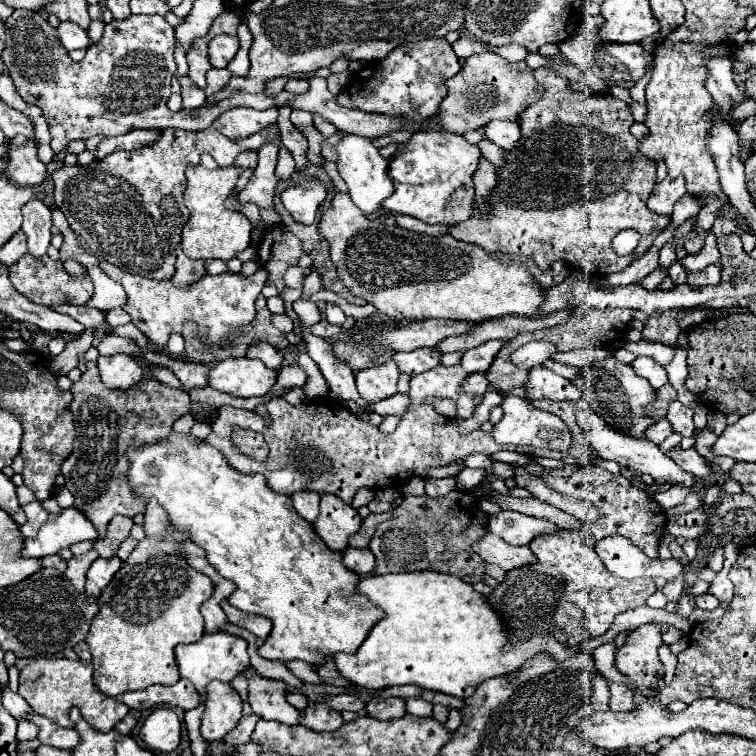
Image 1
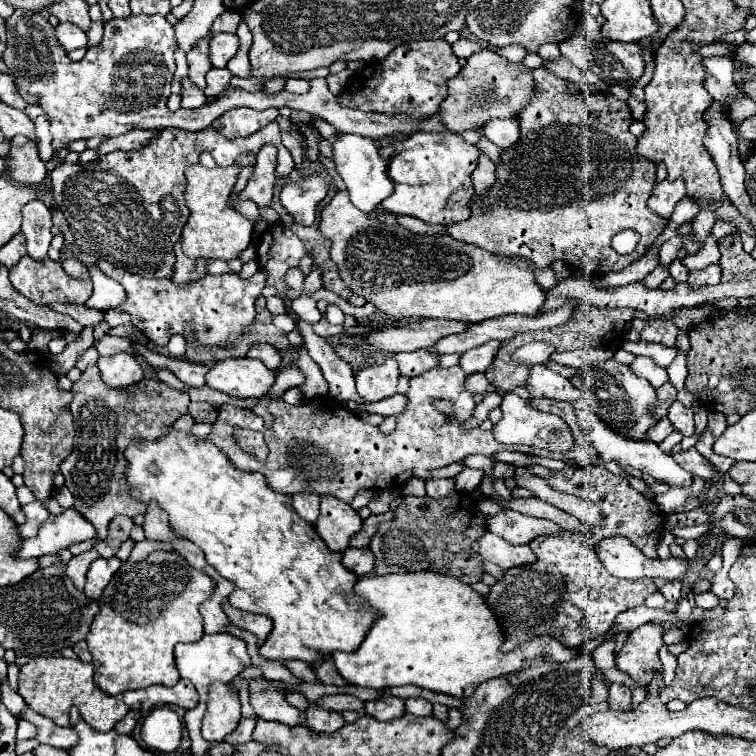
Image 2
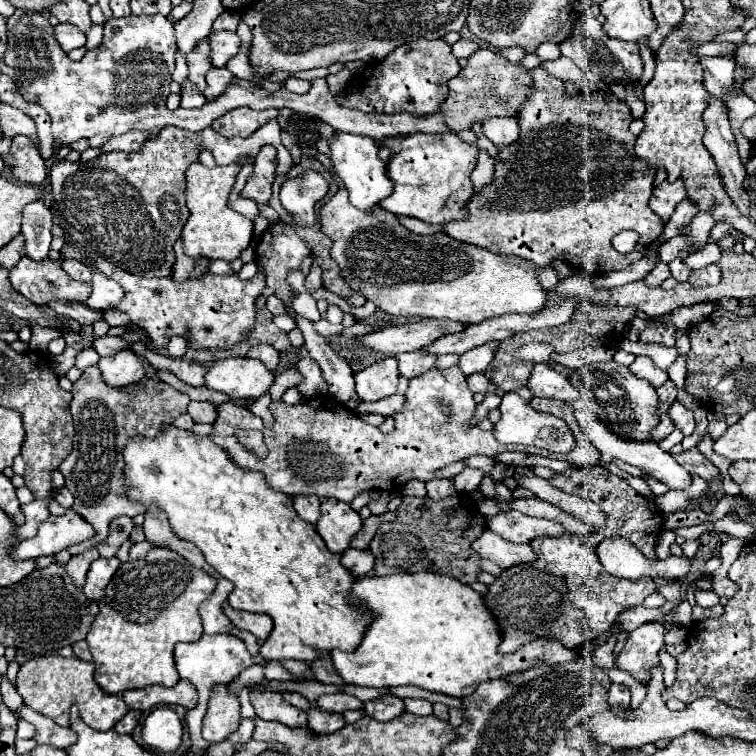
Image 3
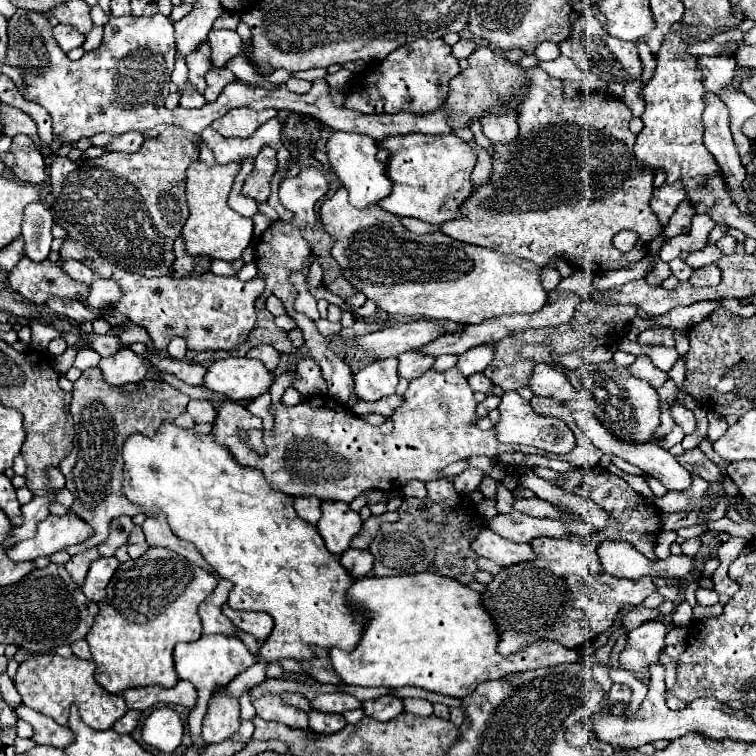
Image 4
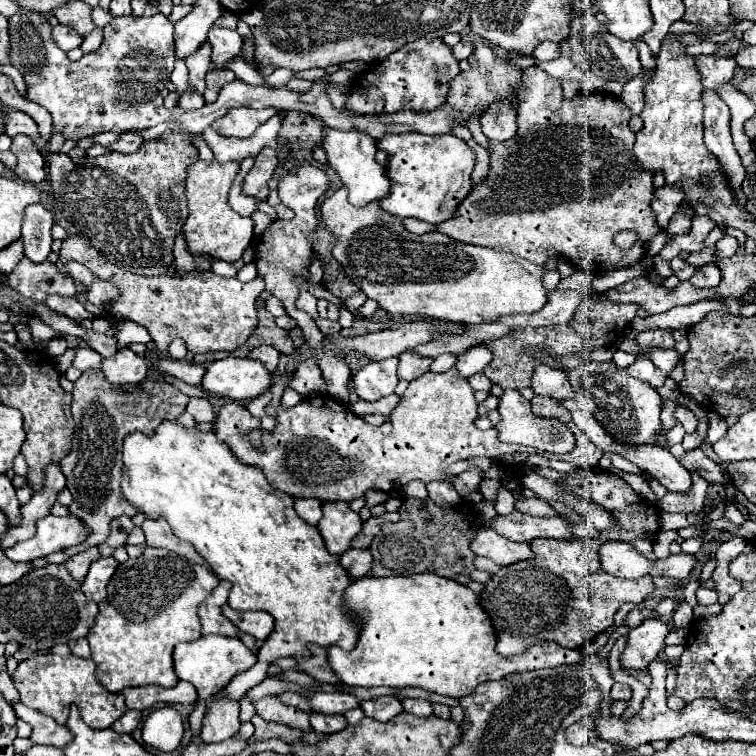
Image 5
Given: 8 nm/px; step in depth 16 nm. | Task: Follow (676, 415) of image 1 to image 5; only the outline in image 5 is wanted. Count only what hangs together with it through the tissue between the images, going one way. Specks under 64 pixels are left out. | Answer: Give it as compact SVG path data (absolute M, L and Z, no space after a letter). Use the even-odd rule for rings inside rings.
M680 404L674 408L674 420L678 424L682 424L682 428L686 430L686 434L692 434L696 430L696 424L698 424L696 416L692 414L692 410L688 410L688 408L680 406Z

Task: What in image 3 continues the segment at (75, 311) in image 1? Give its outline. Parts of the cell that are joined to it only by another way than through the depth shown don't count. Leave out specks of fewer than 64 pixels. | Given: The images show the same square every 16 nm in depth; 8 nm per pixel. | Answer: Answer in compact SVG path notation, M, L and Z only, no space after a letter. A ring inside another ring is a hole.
M52 302L52 304L48 304L54 312L58 312L58 314L64 314L64 316L70 316L70 318L74 318L76 322L80 322L82 326L92 326L94 322L98 322L98 320L102 320L102 312L98 312L98 310L90 310L86 304L66 304L66 302Z

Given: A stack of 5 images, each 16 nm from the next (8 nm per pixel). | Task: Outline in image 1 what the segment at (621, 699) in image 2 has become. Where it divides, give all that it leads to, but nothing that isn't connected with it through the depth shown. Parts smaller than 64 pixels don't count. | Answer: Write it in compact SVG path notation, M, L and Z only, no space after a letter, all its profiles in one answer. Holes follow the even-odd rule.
M612 682L610 686L610 710L612 712L632 712L638 708L638 704L634 702L634 694L632 690L622 684L622 682Z

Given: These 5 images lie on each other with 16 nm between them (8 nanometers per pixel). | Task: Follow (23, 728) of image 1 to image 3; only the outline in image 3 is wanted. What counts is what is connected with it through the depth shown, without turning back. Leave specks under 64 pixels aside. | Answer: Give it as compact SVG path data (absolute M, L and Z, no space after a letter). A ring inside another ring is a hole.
M18 719L17 722L17 738L20 739L31 739L36 734L36 728L30 724L30 722L26 722L26 720Z

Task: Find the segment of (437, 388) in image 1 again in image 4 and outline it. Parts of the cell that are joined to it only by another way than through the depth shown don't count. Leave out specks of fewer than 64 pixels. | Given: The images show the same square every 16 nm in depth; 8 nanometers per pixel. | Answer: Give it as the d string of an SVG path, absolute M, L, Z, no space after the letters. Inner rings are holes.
M452 366L452 368L448 368L448 370L444 370L444 372L436 372L436 370L428 370L424 376L418 376L416 380L410 380L410 386L408 386L408 390L406 390L406 394L404 394L404 404L401 405L399 409L394 411L392 414L392 420L394 420L394 430L390 432L390 434L382 434L378 428L374 428L372 424L368 424L368 422L364 422L360 416L356 416L354 412L350 412L344 404L340 404L340 402L336 402L336 400L332 400L330 396L316 396L316 398L308 398L308 400L302 400L300 404L296 404L296 406L284 406L282 402L280 404L274 404L272 408L274 408L274 428L272 430L265 430L262 427L261 419L248 414L248 408L244 408L244 406L238 406L238 404L234 404L234 402L226 402L226 404L222 404L220 408L218 408L218 412L224 412L224 418L220 420L220 428L218 428L218 418L216 418L216 422L214 422L214 428L212 428L212 436L214 436L214 440L220 444L220 446L226 446L228 448L228 452L230 452L230 456L236 460L236 462L240 462L240 466L248 466L248 468L256 468L256 470L260 470L264 476L266 476L266 480L268 480L268 484L274 488L274 490L278 490L278 492L284 492L284 494L288 494L288 496L316 496L316 498L320 498L320 500L342 500L342 502L352 502L356 496L360 496L362 492L366 492L366 490L382 490L382 492L386 492L386 490L400 490L402 486L406 486L406 482L410 482L410 480L422 480L422 482L430 482L430 480L436 480L436 478L440 478L438 476L438 472L440 470L444 470L448 464L452 464L452 462L458 462L458 460L466 460L466 458L470 458L470 456L498 456L498 454L502 454L502 452L536 452L536 454L542 454L542 456L548 456L548 458L556 458L556 460L568 460L568 462L572 462L572 464L578 464L578 466L586 466L586 468L590 468L592 466L592 448L594 448L594 444L584 436L584 432L576 426L576 422L574 422L574 416L572 416L572 412L570 412L570 408L564 404L564 402L558 402L558 400L552 400L552 398L540 398L540 396L534 396L532 400L530 400L530 404L532 404L532 408L536 410L536 412L540 412L540 414L546 414L546 416L556 416L556 418L560 418L560 420L564 420L566 424L568 424L568 428L572 430L572 434L574 434L574 438L576 438L576 448L572 450L572 452L568 452L568 454L550 454L550 452L538 452L538 450L534 450L534 448L528 448L528 446L514 446L514 444L500 444L498 440L496 440L496 432L494 430L480 430L480 428L476 428L476 426L472 426L472 418L474 418L474 414L476 414L476 400L474 400L474 394L472 394L472 390L468 388L468 382L466 382L466 378L464 376L460 376L460 370L456 368L456 366ZM257 429L261 430L264 436L264 444L266 444L266 448L268 448L268 454L266 456L258 456L254 450L250 450L242 440L240 440L240 436L238 436L238 432L236 430L250 430Z

